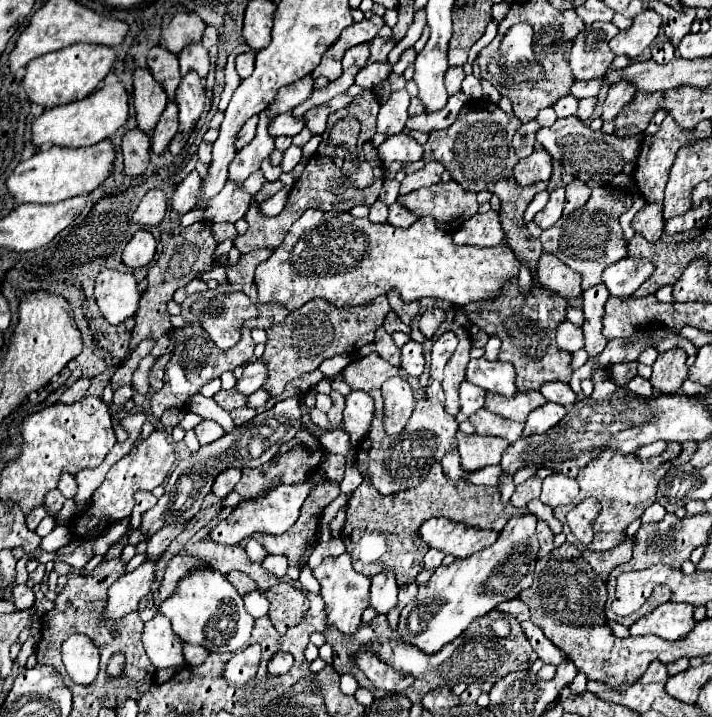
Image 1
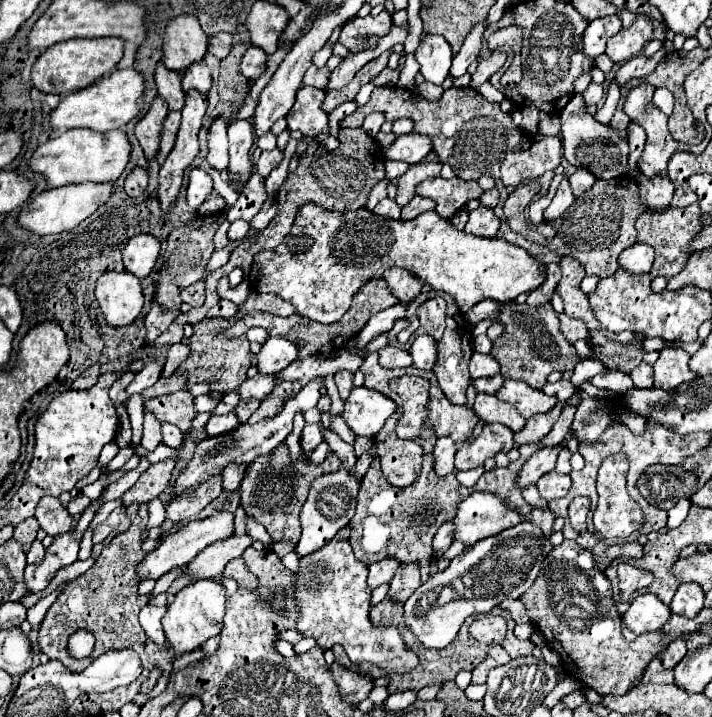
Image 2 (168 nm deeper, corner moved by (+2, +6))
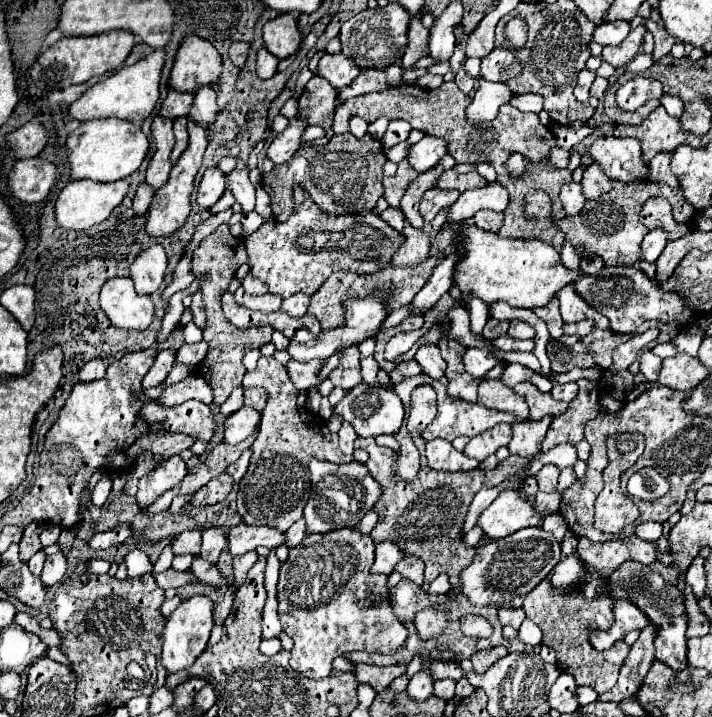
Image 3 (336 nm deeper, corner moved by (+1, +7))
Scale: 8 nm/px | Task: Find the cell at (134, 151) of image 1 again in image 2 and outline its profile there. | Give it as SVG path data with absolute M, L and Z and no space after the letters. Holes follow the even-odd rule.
M134 168L128 174L128 178L126 178L124 190L126 190L126 194L130 198L138 198L146 190L146 186L148 186L148 174L146 174L146 170L144 168Z

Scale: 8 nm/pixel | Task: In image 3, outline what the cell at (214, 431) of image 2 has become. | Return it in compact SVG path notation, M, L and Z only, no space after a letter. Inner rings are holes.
M241 407L239 411L231 413L225 419L223 443L231 443L231 445L241 443L259 425L259 419L261 419L261 413L257 413L253 407Z

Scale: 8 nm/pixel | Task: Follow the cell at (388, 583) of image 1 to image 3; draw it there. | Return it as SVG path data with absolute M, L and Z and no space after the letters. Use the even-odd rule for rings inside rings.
M377 543L375 549L375 561L371 567L371 573L383 573L389 575L393 571L393 567L403 559L403 551L399 551L399 547L395 547L395 543Z

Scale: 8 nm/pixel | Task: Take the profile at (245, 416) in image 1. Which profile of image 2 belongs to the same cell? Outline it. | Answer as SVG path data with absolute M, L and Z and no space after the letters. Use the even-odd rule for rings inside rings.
M242 400L238 406L236 406L236 414L240 416L240 422L246 422L256 410L258 410L260 402L258 400Z

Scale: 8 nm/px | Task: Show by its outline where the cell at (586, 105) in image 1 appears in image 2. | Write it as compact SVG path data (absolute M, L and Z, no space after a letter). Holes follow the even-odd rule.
M590 82L590 86L588 86L586 92L584 92L584 102L586 102L586 104L598 104L600 98L602 98L602 94L604 94L602 86Z

